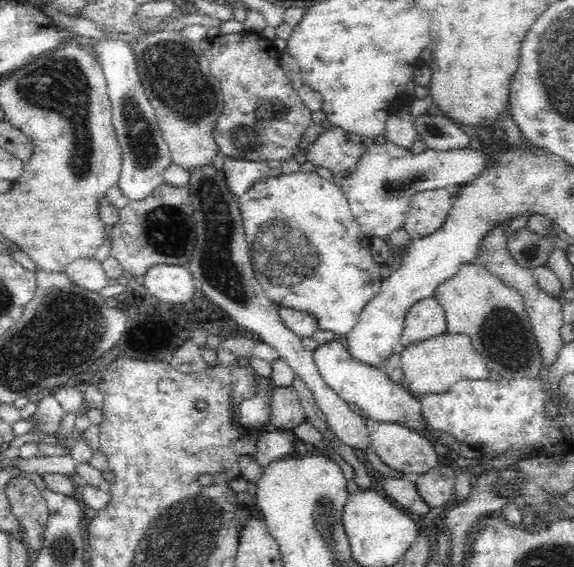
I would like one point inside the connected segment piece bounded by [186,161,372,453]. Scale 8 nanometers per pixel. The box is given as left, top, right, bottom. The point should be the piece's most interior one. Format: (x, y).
(221, 265)

